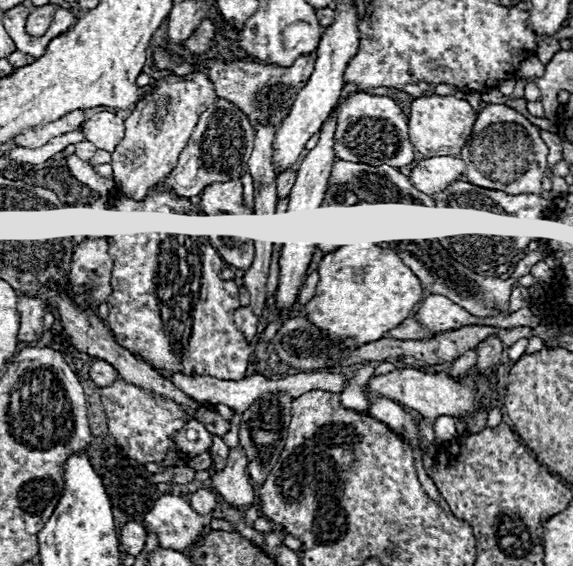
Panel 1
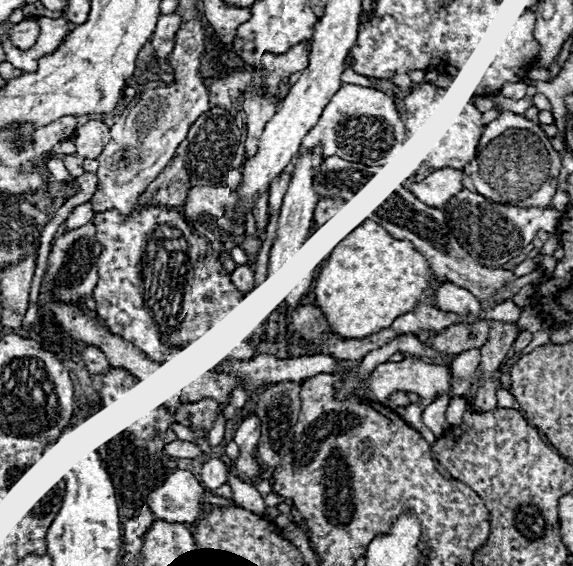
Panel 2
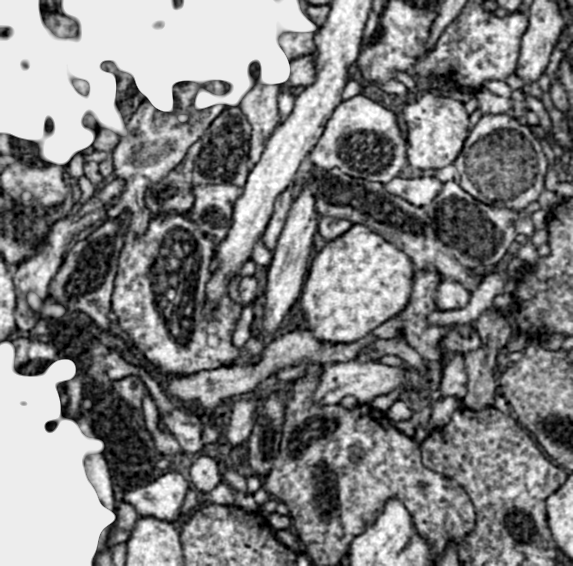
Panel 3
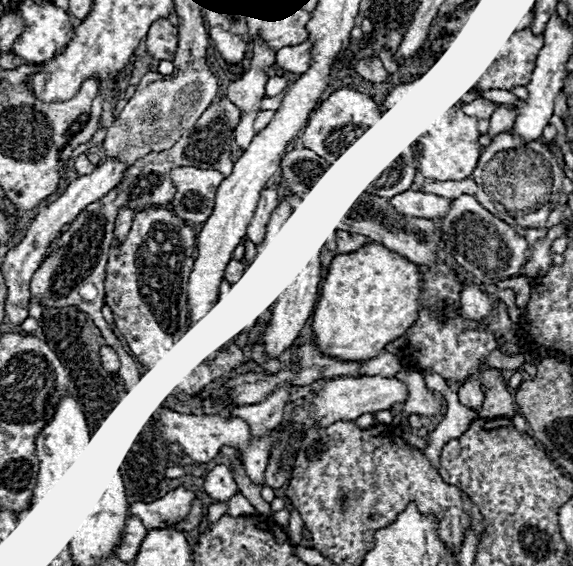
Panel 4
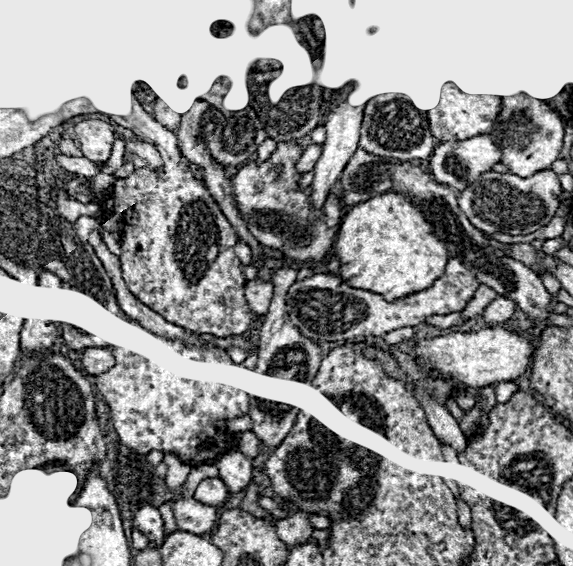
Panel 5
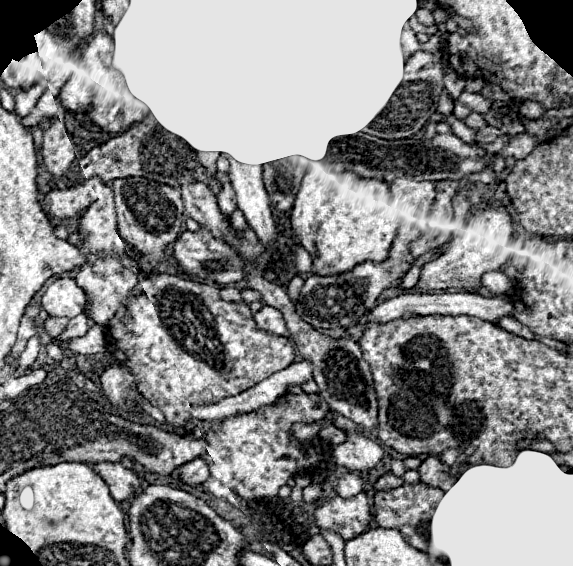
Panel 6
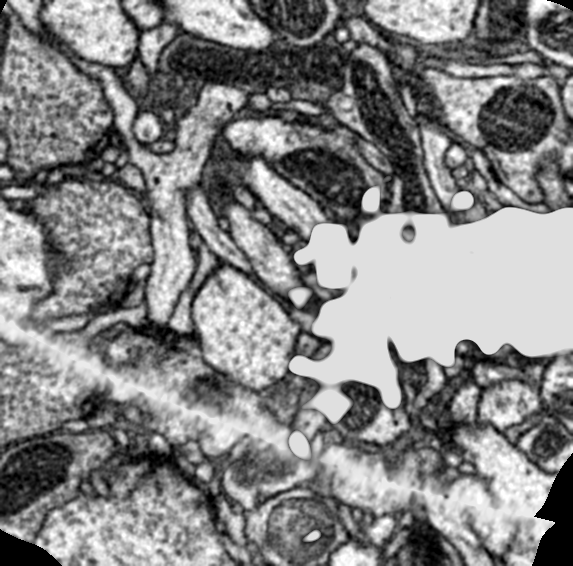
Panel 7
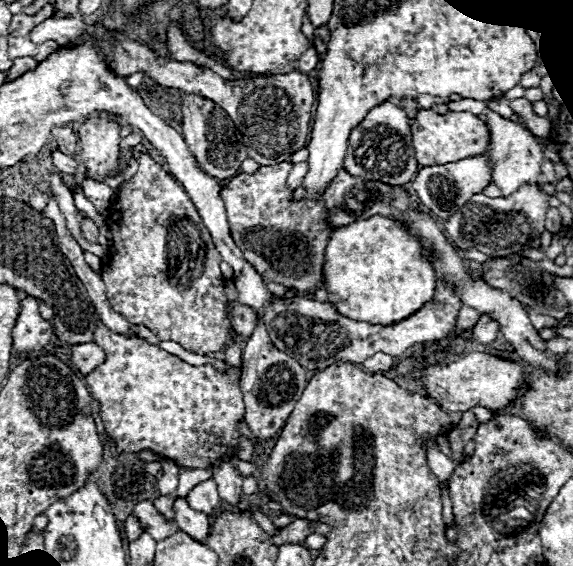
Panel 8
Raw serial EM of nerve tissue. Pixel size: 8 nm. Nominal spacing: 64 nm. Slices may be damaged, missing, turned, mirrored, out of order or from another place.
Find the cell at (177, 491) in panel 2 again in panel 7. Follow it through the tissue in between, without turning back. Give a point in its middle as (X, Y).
(151, 43)

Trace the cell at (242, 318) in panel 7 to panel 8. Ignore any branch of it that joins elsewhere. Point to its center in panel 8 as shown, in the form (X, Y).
(378, 267)

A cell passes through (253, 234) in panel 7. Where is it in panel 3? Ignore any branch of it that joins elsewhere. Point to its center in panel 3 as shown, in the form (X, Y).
(287, 273)

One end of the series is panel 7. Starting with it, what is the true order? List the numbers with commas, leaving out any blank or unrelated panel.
7, 4, 3, 2, 1, 6, 5, 8

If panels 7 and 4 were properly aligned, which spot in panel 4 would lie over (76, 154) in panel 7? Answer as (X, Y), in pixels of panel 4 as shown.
(279, 534)

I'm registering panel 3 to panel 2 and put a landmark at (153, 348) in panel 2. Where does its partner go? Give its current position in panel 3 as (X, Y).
(167, 350)

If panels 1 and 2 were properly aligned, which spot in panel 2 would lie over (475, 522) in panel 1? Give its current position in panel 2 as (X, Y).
(489, 502)

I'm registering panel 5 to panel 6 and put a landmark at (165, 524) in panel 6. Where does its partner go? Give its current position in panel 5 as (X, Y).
(46, 386)

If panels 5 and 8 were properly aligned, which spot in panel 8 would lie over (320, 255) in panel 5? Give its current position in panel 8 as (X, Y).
(303, 279)

